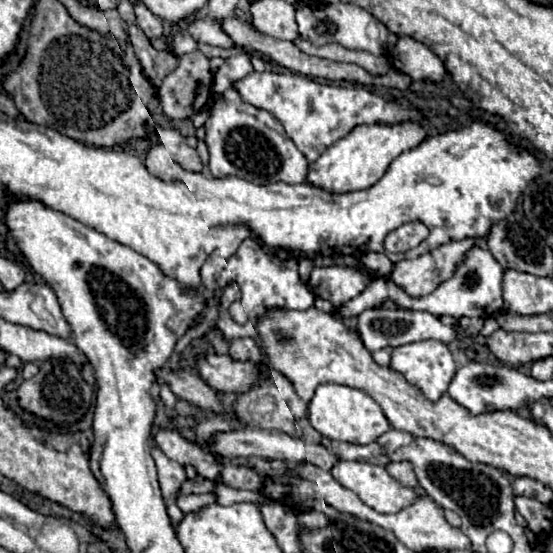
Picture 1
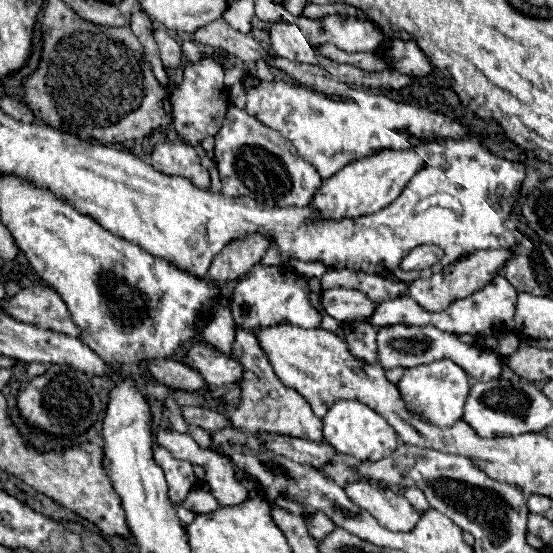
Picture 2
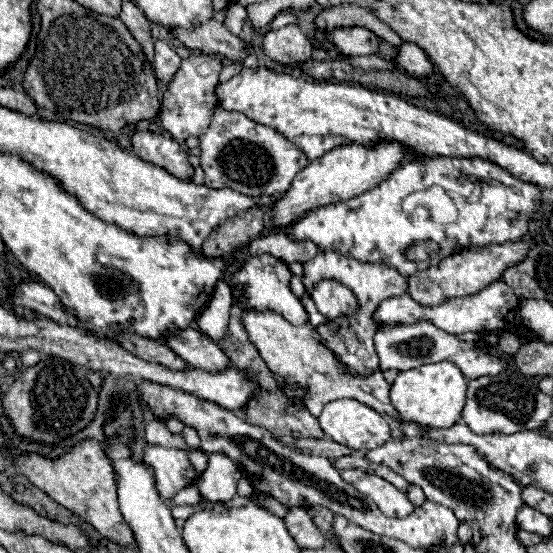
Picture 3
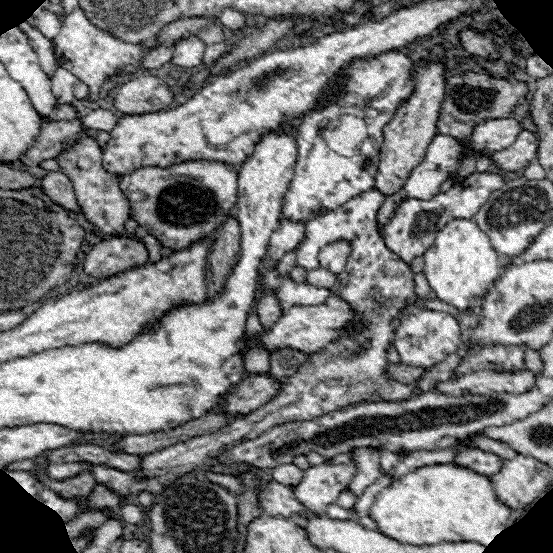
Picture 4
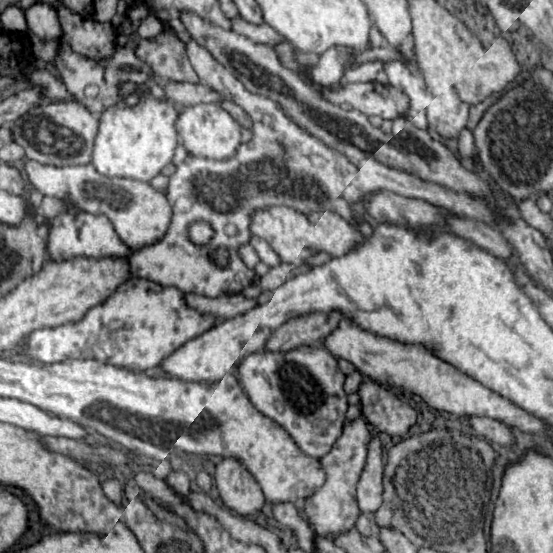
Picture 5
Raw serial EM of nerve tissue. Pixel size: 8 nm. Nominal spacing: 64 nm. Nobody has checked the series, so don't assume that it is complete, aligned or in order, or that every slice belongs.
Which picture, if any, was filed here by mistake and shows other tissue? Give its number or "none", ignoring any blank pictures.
none

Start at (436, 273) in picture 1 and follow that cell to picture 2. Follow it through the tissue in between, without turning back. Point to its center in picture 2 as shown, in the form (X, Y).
(436, 294)

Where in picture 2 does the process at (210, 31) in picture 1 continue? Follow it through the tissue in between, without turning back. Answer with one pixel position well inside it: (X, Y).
(238, 16)

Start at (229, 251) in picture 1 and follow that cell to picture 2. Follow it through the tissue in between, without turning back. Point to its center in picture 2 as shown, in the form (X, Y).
(235, 261)

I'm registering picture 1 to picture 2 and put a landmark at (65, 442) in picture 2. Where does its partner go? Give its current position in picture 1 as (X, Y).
(60, 443)

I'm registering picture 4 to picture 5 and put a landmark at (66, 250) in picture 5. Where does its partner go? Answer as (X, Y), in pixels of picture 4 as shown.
(432, 154)

